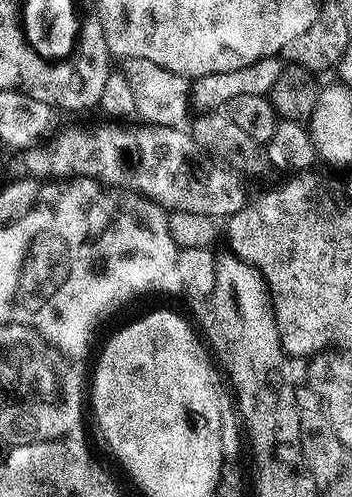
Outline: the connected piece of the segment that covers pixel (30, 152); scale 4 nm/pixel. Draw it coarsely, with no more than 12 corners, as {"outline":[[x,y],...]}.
{"outline":[[144,123],[57,131],[33,179],[90,177],[169,213],[201,211],[197,146]]}

